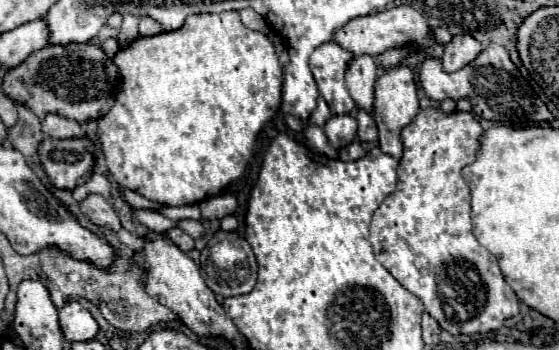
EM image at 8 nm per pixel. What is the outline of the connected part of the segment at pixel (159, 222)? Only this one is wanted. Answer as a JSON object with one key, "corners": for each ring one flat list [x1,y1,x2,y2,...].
{"corners":[[134,210,132,212,132,218,134,218,134,222,140,222,140,224,144,224,144,226,148,226,150,230,154,230,154,232,160,232,160,234,164,234,168,228,174,228,176,226,176,222,174,220,168,220,168,218,164,218,162,214,156,214,156,212,152,212,152,210]]}

